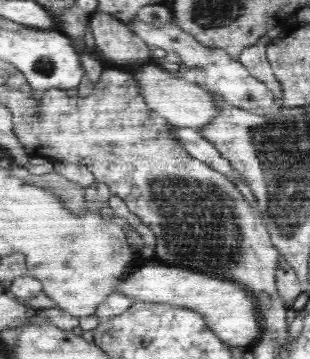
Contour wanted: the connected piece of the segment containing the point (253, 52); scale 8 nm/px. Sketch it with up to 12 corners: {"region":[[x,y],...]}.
{"region":[[285,23],[269,28],[257,43],[241,51],[239,61],[250,75],[266,83],[276,108],[282,89],[267,59],[268,43]]}

